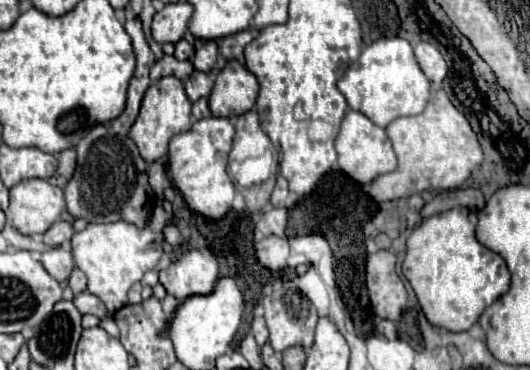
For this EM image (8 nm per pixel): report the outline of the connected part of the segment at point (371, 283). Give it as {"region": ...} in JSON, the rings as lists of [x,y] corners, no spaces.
{"region":[[[383,249],[367,257],[365,285],[375,315],[397,323],[407,305],[407,291],[395,273],[395,255],[391,251]]]}

